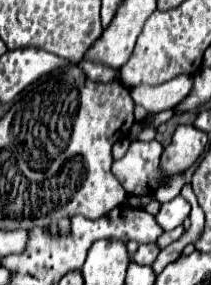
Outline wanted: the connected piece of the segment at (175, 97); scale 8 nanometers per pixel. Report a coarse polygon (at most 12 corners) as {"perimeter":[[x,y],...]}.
{"perimeter":[[182,74],[159,86],[135,86],[131,96],[147,112],[171,110],[190,92]]}

